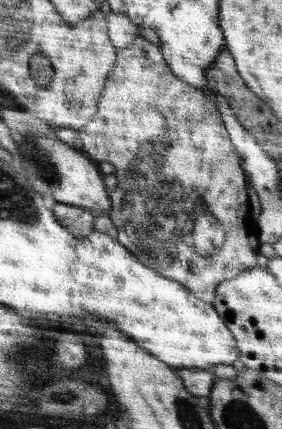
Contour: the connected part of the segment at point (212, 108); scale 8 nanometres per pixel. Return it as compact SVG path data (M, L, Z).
M139 36L126 48L116 50L115 65L107 76L96 114L90 119L90 122L86 123L86 126L77 131L76 135L80 138L80 142L82 142L83 152L91 160L97 164L110 162L110 164L114 165L114 174L117 178L118 187L109 191L109 199L112 205L109 217L112 219L114 226L116 226L118 233L117 241L133 253L144 266L150 267L154 272L170 280L179 282L195 298L208 302L211 305L214 302L216 287L220 282L236 278L242 271L257 266L256 259L259 255L261 242L258 242L258 233L256 232L257 220L252 217L252 208L250 208L250 201L248 199L247 176L241 167L240 159L238 158L235 146L230 140L228 131L223 123L223 118L220 112L218 112L216 104L208 99L202 90L175 76L170 70L169 65L165 63L161 47Z

